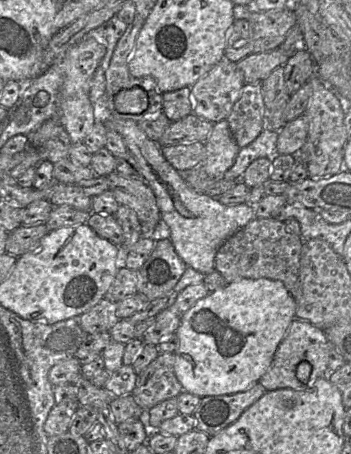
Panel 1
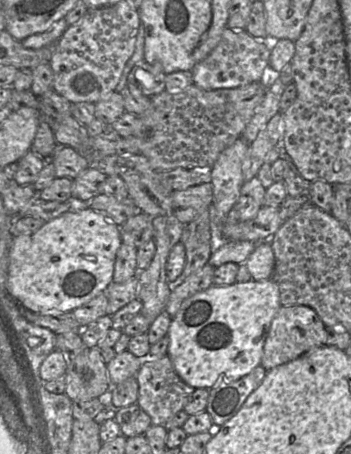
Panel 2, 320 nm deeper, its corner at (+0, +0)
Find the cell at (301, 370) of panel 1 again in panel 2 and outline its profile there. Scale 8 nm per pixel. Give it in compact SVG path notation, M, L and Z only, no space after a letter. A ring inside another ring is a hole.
M305 305L281 306L272 320L264 344L261 365L268 371L324 345L325 324L314 309Z

